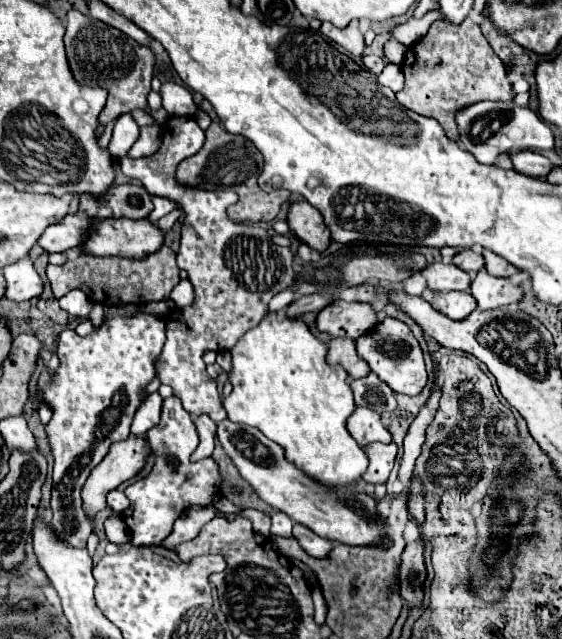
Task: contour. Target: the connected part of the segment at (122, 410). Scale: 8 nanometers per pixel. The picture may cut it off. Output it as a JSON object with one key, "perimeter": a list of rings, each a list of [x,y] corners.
{"perimeter":[[[144,313],[136,317],[110,315],[102,327],[86,337],[64,329],[58,345],[58,371],[54,375],[42,371],[38,379],[42,401],[54,411],[54,417],[46,425],[54,453],[50,527],[72,547],[84,549],[94,531],[94,517],[86,515],[80,489],[88,473],[106,457],[110,445],[130,435],[132,417],[142,403],[140,389],[154,379],[154,359],[164,347],[164,331],[166,325],[160,317]]]}

